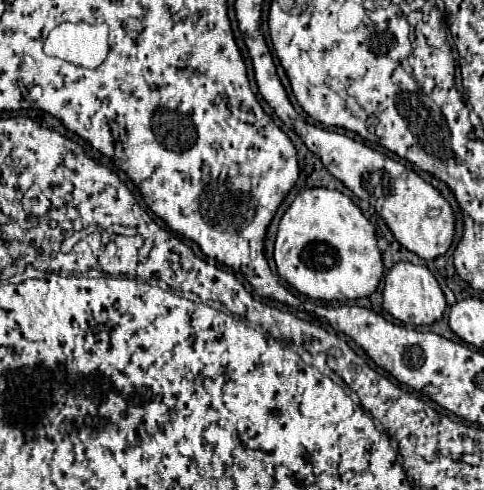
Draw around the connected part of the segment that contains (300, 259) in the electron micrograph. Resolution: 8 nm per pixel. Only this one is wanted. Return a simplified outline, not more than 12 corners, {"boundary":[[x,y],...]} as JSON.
{"boundary":[[301,190],[275,264],[313,300],[355,300],[383,276],[349,196]]}

